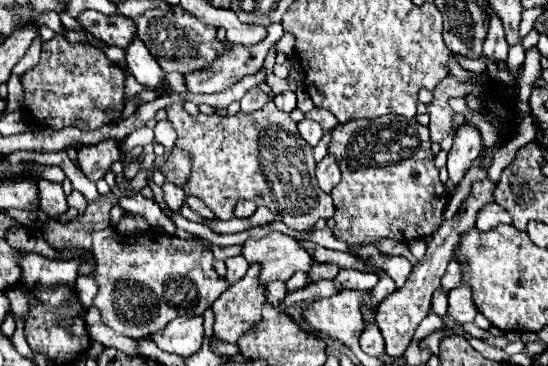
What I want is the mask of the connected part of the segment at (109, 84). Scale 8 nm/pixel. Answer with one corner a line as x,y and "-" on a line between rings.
54,36
50,42
42,44
40,62
22,74
24,110
38,126
52,130
62,130
66,126
98,130
122,116
124,80
124,70
92,44
68,42
66,38

